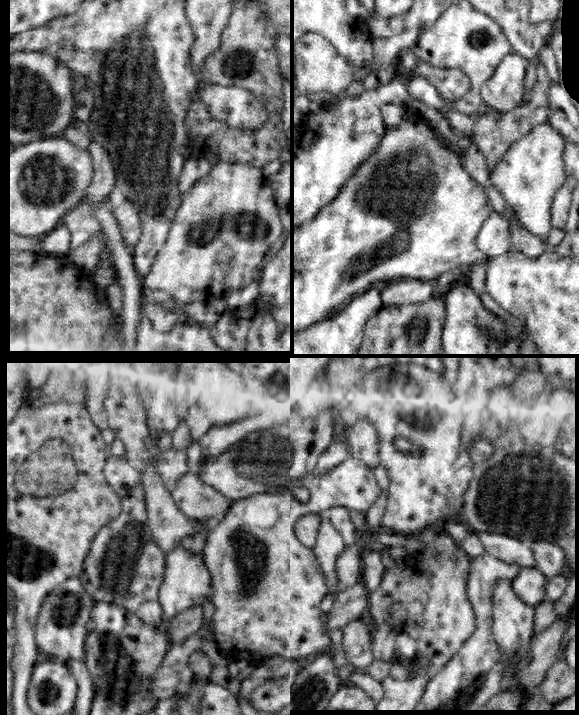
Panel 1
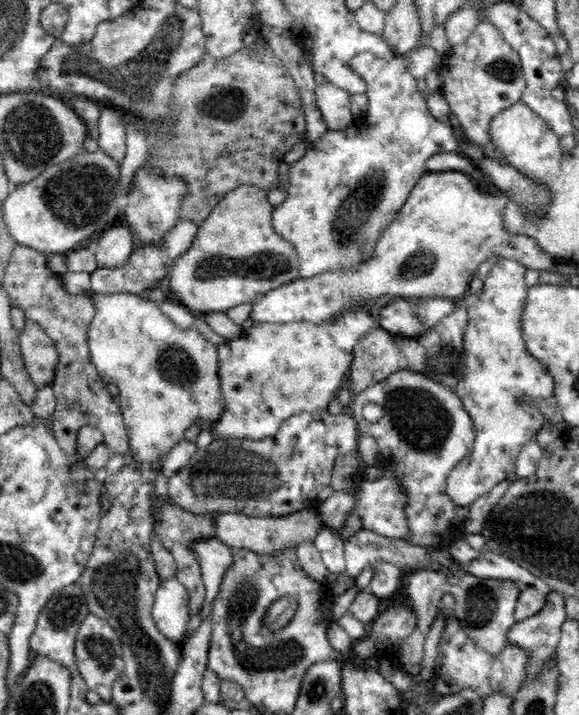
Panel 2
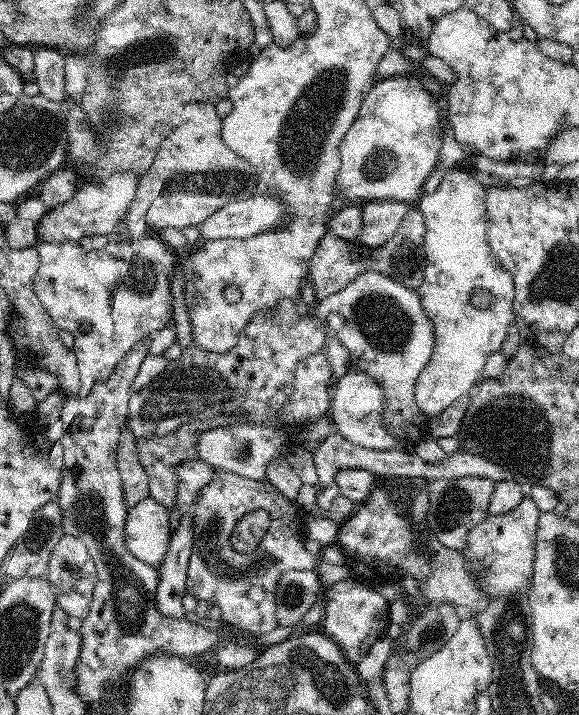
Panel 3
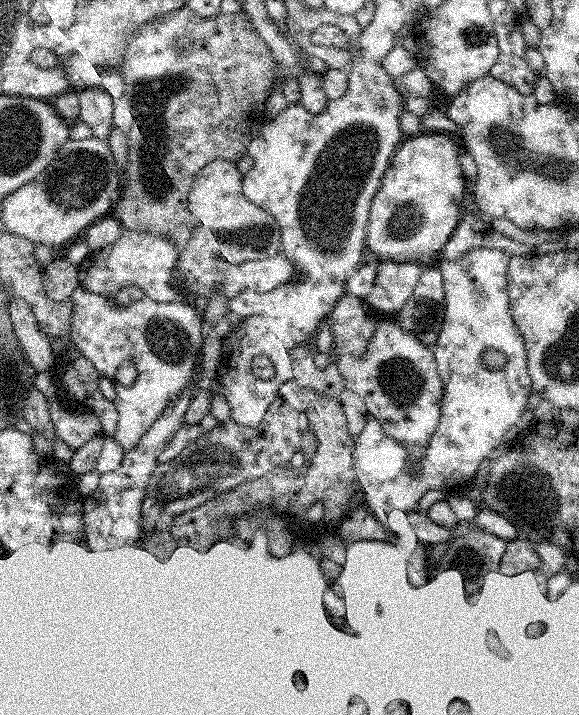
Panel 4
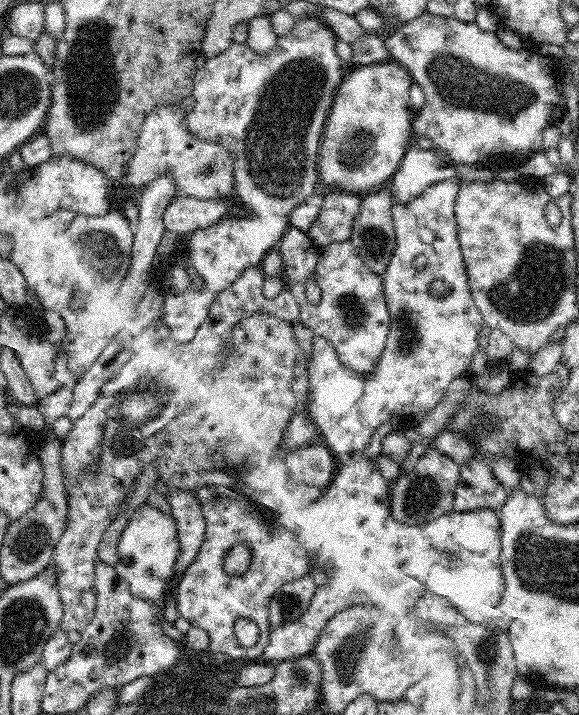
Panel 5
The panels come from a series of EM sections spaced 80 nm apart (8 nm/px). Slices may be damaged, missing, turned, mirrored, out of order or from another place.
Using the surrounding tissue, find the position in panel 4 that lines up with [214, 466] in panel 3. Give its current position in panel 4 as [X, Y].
[240, 541]

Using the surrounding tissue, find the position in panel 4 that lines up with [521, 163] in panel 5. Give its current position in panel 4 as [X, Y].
[573, 234]

